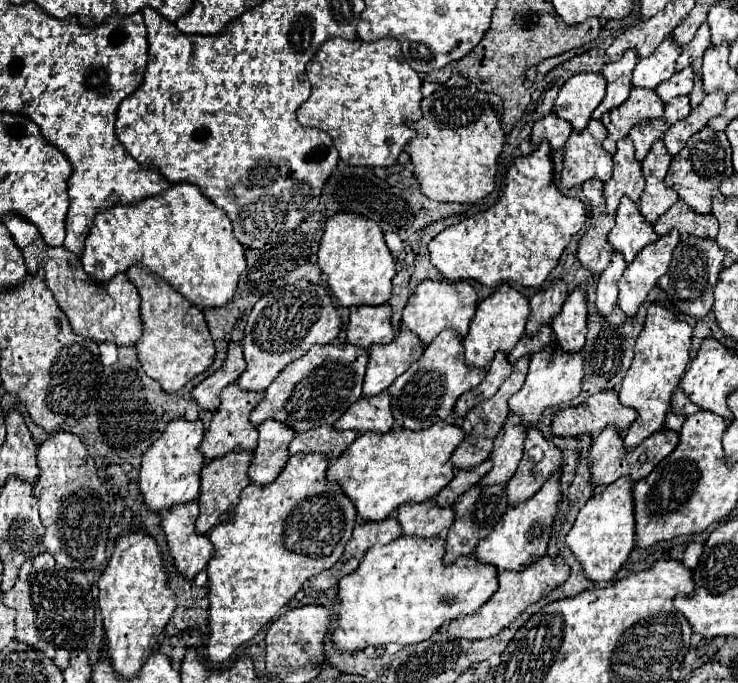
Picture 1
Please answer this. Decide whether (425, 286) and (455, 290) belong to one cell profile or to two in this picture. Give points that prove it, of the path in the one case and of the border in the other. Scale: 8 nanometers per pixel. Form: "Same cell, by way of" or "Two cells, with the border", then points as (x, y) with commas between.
Same cell, by way of (440, 295)

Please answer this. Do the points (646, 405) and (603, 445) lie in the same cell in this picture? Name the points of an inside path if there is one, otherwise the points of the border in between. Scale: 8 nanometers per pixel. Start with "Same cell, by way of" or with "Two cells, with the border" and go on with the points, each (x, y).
Two cells, with the border (623, 433), (626, 448), (629, 450), (642, 443), (643, 439), (652, 435), (655, 431), (664, 428)

